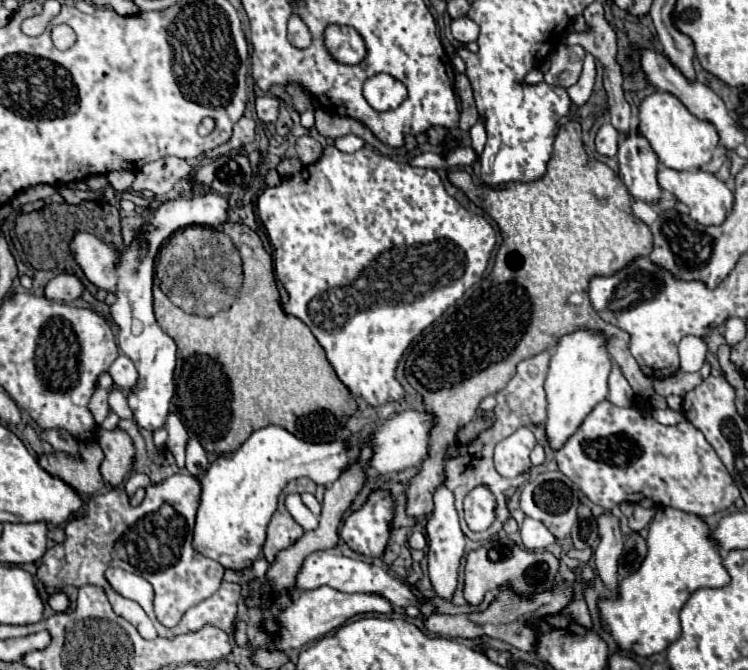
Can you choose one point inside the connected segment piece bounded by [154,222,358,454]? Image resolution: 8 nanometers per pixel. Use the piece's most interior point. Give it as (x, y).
(251, 365)

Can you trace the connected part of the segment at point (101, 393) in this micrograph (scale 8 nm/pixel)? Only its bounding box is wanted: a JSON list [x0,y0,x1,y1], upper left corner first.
[90,388,110,424]

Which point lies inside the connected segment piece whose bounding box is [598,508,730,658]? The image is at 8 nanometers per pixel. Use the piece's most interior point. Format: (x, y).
(644, 617)

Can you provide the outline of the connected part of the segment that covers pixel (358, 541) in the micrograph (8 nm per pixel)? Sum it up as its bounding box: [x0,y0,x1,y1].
[340,490,394,556]

